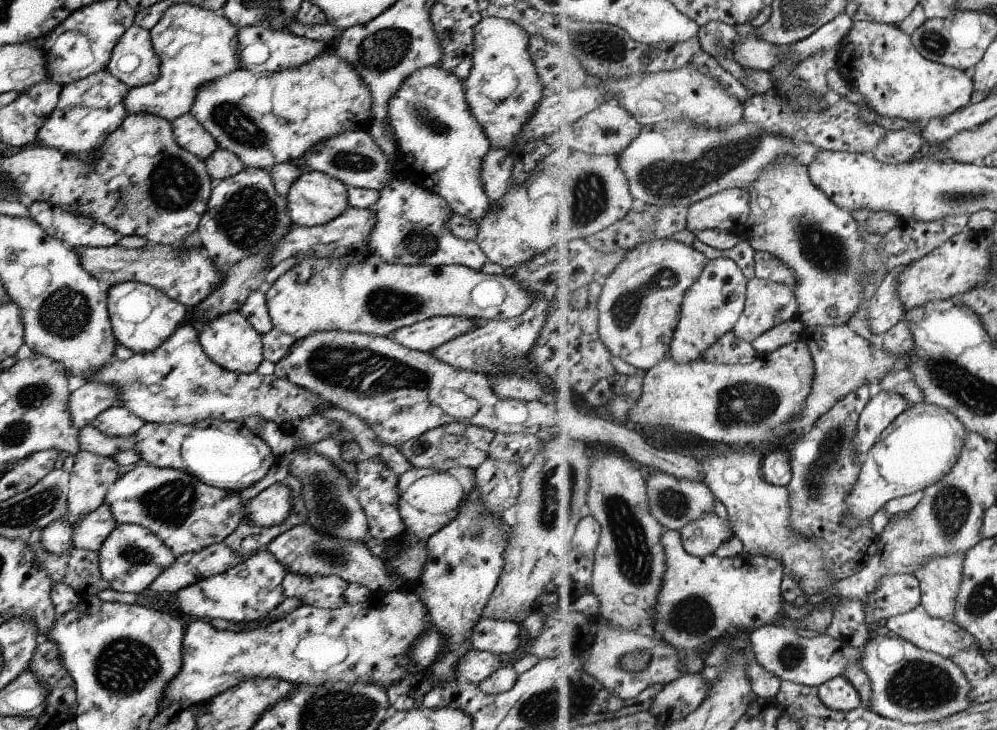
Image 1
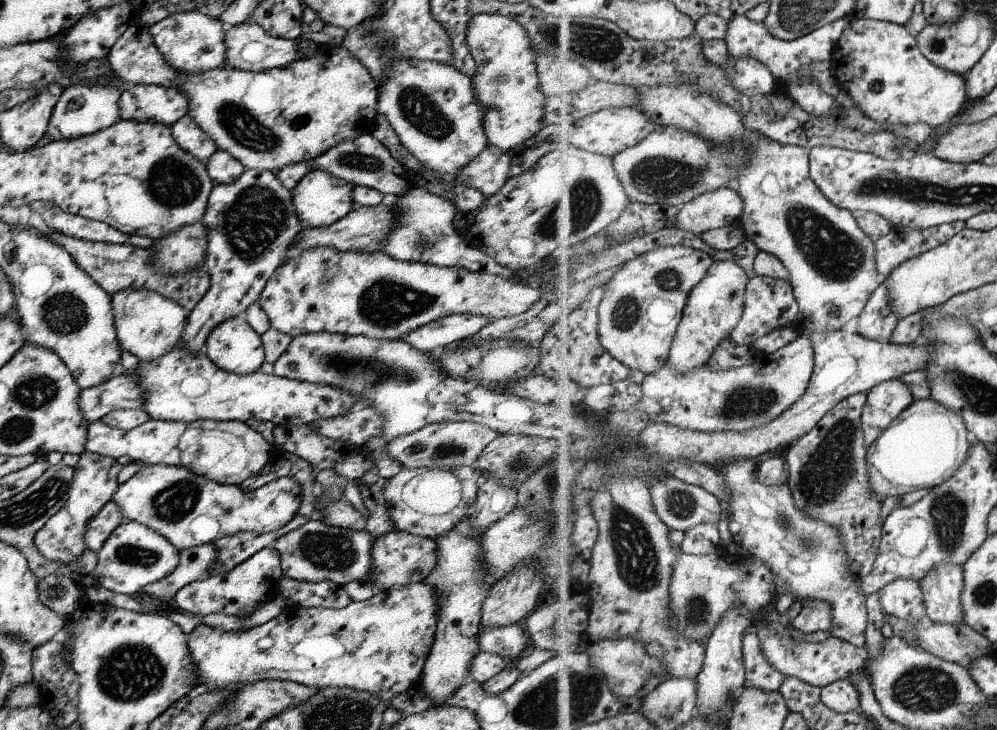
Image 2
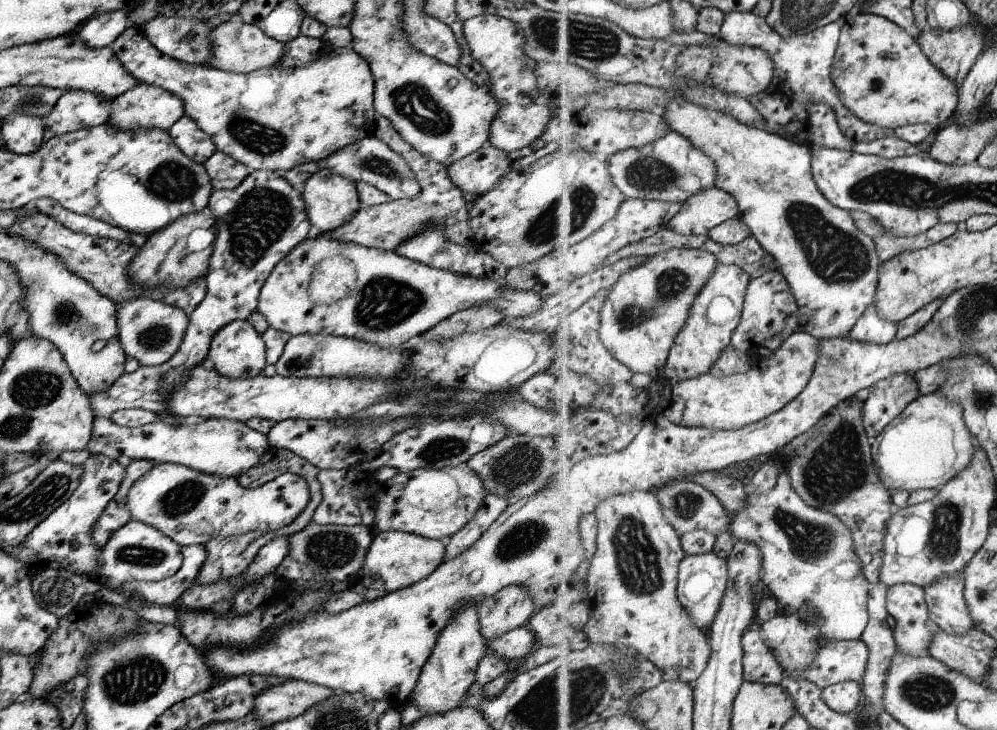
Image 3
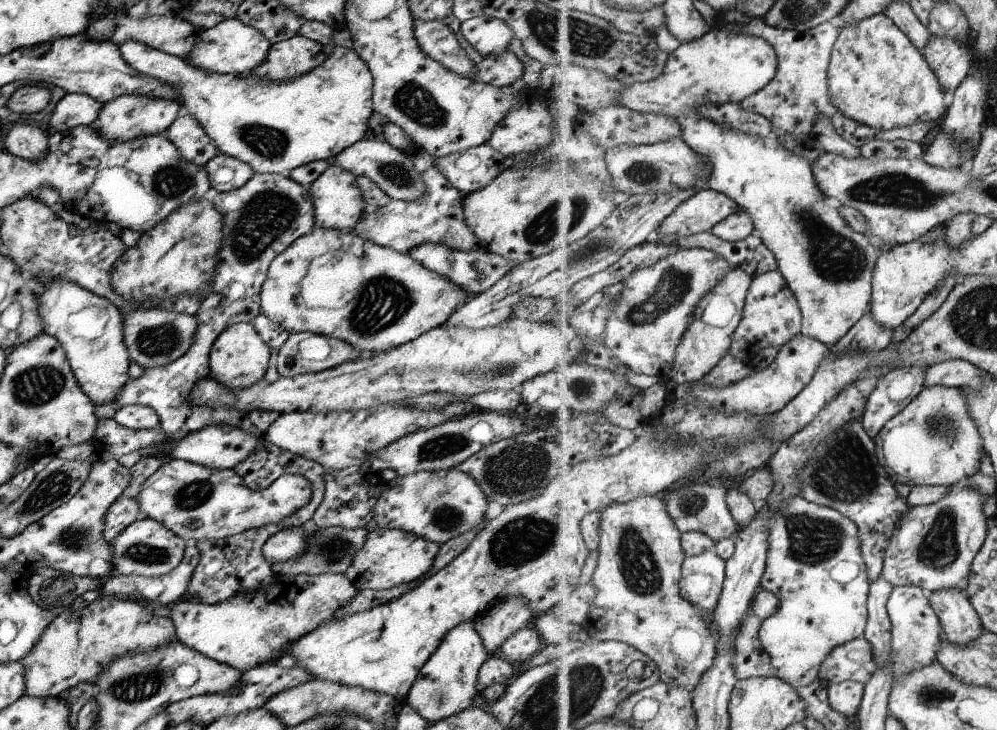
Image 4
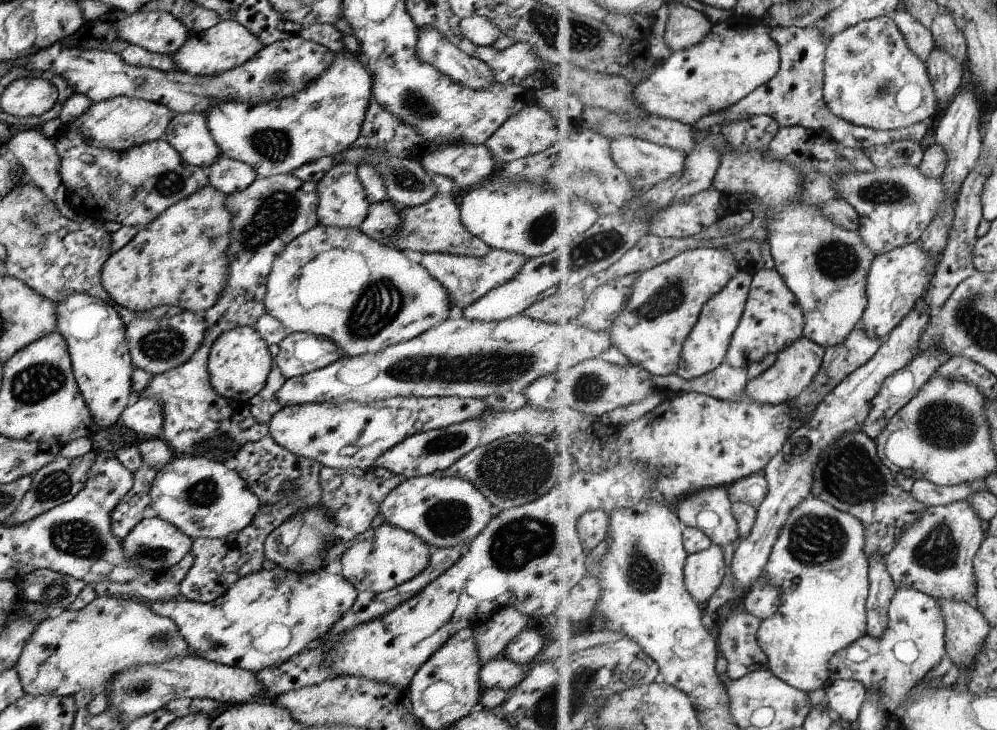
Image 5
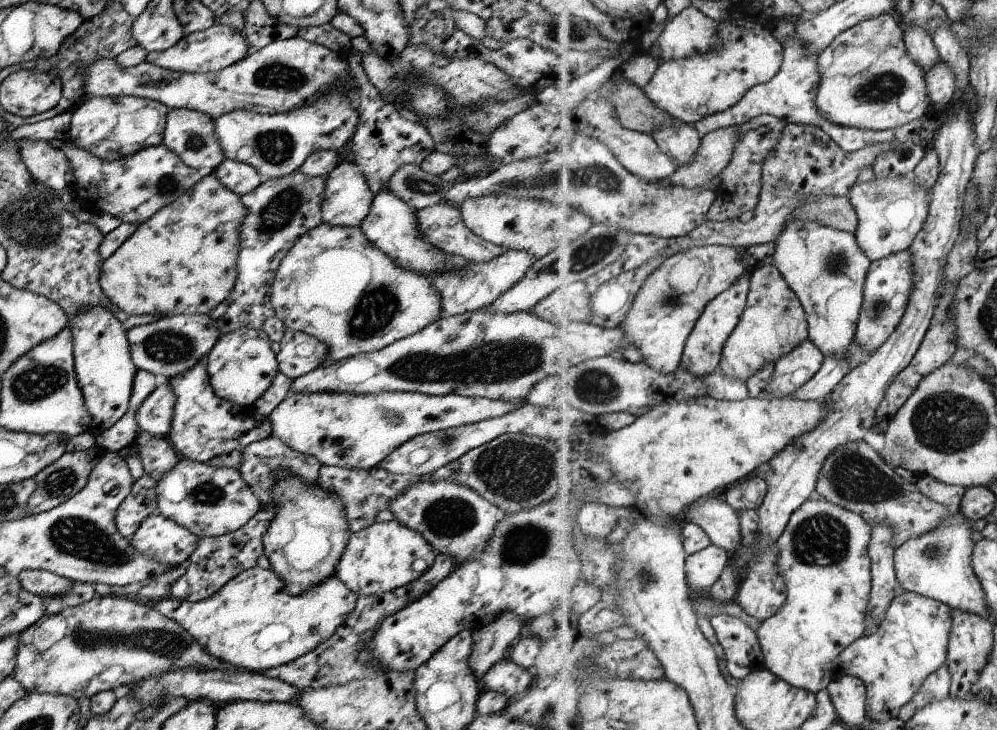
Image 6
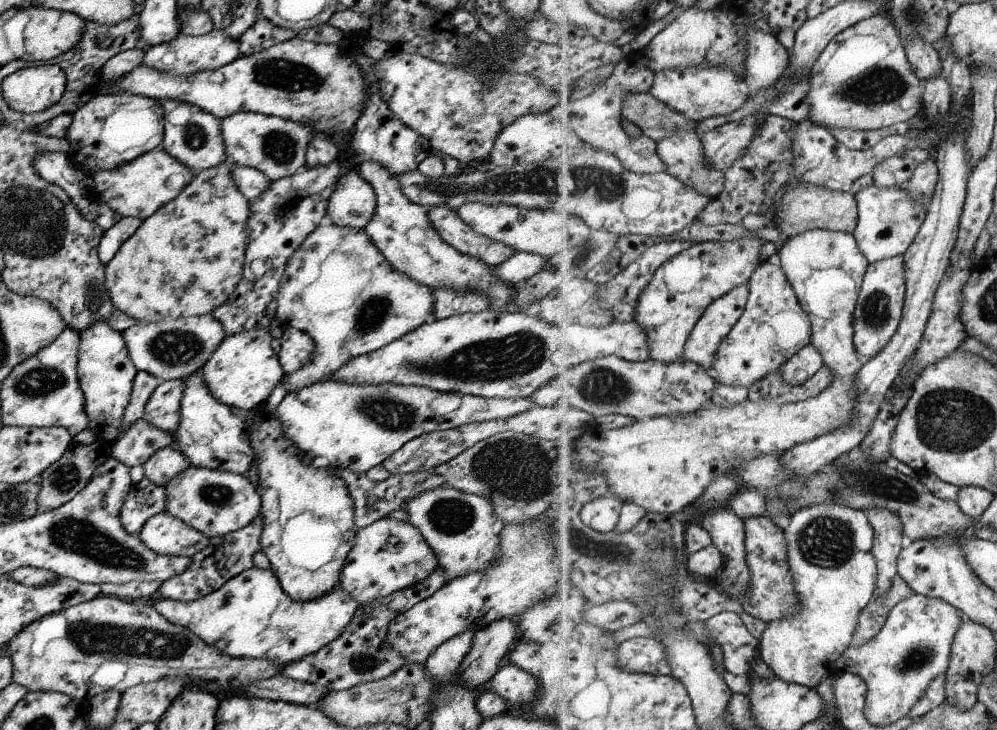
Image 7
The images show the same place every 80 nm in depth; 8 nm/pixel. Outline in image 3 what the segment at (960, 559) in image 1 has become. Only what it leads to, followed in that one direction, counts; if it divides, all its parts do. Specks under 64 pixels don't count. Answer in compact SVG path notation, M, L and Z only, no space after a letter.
M959 574L925 587L931 620L941 630L954 635L966 635L971 629L975 628L975 621L971 616L970 606L967 604L966 594L964 593L965 585L963 575Z

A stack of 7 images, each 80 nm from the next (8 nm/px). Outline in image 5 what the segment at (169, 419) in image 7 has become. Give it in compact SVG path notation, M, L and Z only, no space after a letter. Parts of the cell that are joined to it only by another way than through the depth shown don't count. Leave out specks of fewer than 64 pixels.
M137 398L119 414L116 423L127 426L137 436L160 437L162 421L161 406L153 398Z

